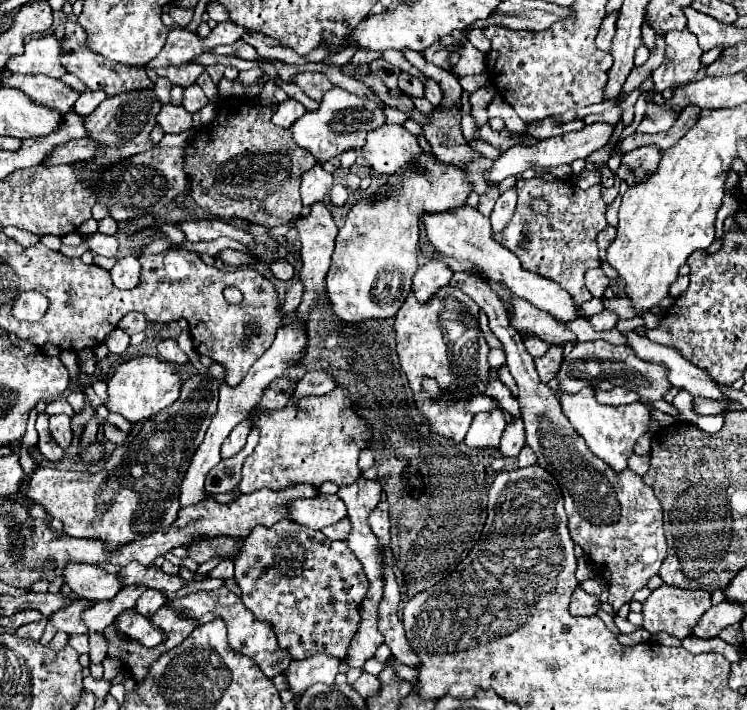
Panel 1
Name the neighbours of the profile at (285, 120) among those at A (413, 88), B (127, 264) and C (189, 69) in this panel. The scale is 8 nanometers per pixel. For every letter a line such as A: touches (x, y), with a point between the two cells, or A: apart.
A: apart
B: apart
C: apart

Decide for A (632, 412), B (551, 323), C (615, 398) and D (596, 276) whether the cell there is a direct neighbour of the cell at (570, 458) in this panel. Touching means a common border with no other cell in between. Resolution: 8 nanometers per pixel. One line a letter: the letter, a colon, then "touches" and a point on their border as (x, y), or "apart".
A: touches (583, 438)
B: touches (504, 309)
C: apart
D: apart

